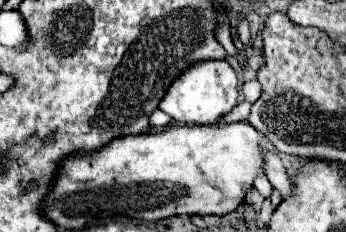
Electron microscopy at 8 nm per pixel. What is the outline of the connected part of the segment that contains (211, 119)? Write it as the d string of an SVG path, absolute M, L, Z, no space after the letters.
M225 60L197 62L187 68L169 88L159 108L173 120L183 124L217 124L225 114L229 114L239 100L239 80L237 72Z

